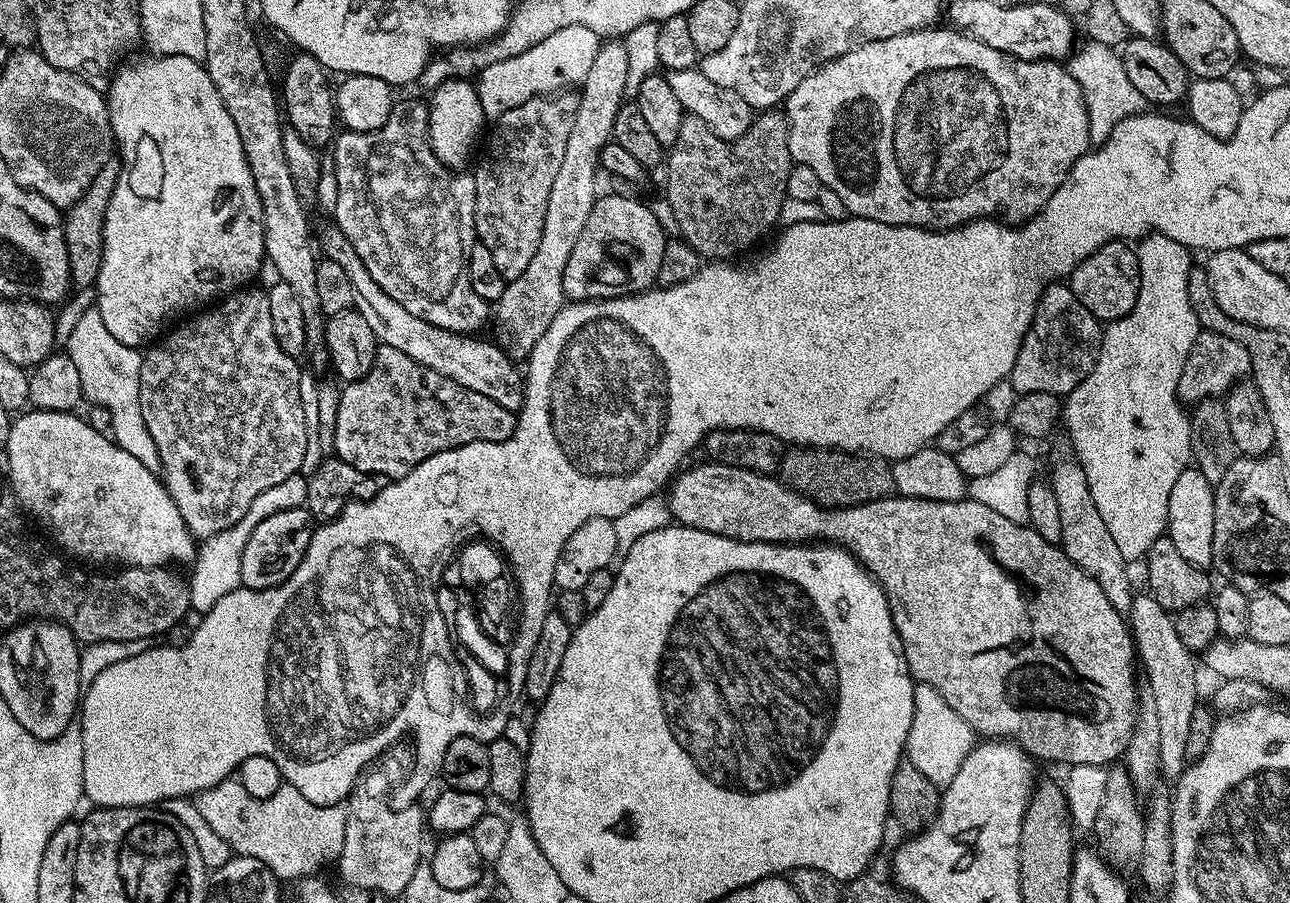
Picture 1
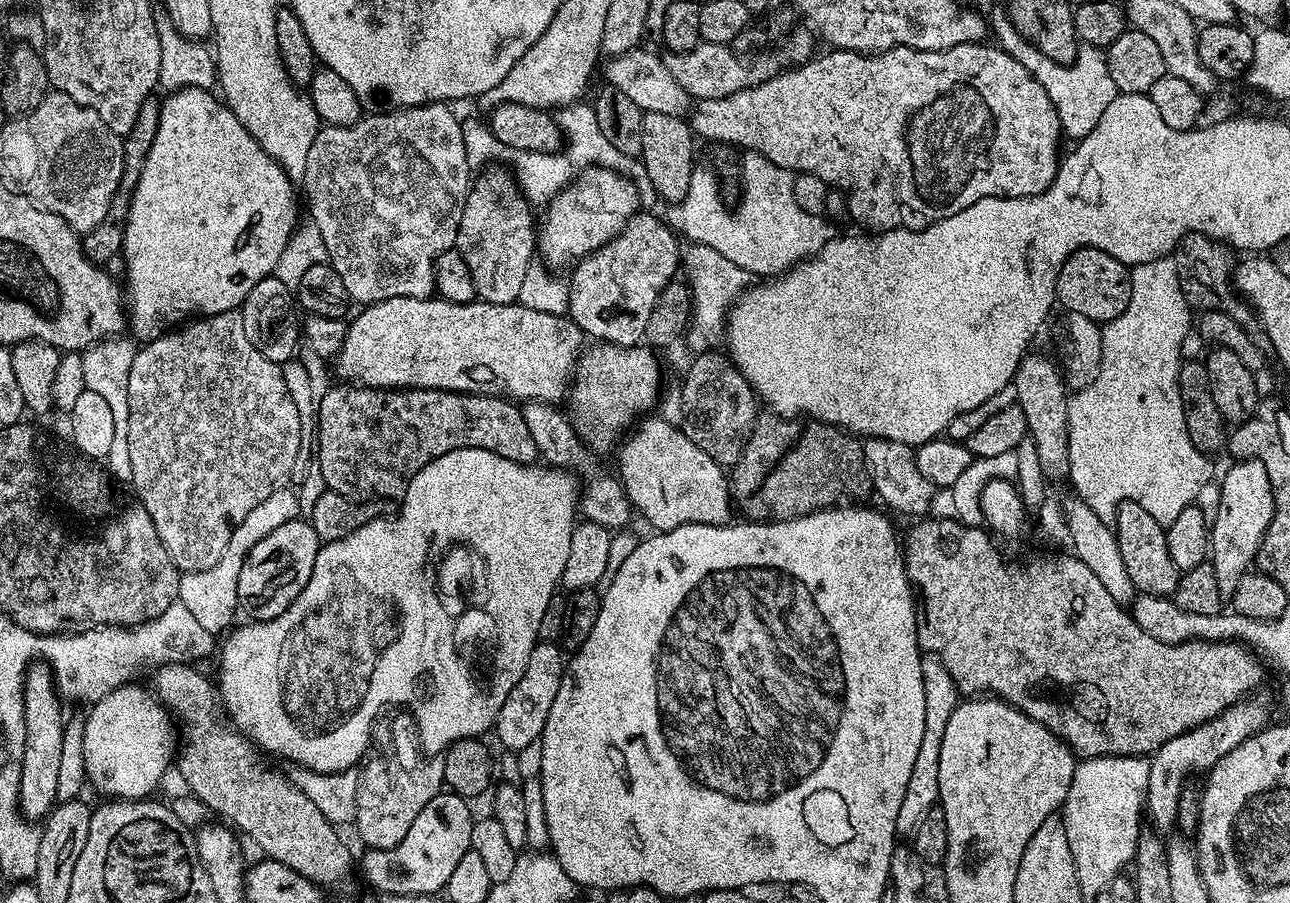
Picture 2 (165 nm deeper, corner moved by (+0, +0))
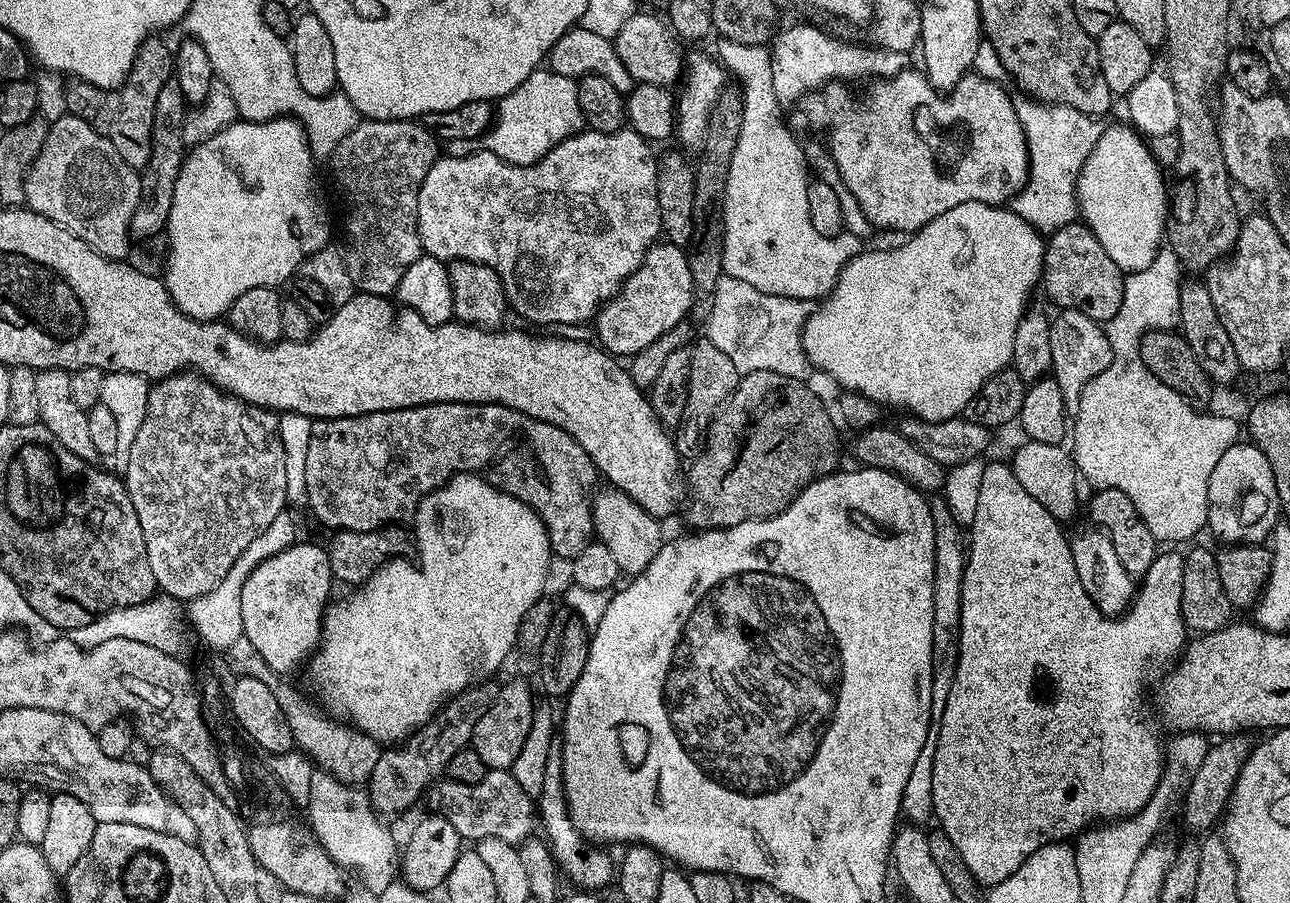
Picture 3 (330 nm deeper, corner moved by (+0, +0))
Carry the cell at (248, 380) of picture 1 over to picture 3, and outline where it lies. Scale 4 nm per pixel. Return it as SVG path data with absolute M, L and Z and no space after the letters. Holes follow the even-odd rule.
M181 370L175 376L165 376L164 379L155 381L149 387L145 417L142 418L142 424L138 426L138 434L134 434L134 442L126 450L126 456L128 456L128 465L124 468L122 483L124 491L128 493L128 502L140 523L144 539L144 556L148 559L148 565L154 574L159 591L165 597L177 602L193 600L212 589L219 580L226 576L226 570L230 570L230 566L240 557L242 550L285 507L286 460L280 438L277 436L277 417L271 411L257 408L254 404L229 396L203 376L193 374L188 370Z

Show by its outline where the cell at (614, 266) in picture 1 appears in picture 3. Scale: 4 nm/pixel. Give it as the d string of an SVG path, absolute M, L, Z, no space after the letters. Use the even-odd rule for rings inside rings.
M654 242L644 252L640 265L624 279L616 295L605 300L596 313L595 339L599 347L613 357L631 358L677 327L679 320L689 315L691 300L692 282L685 249L678 244Z

